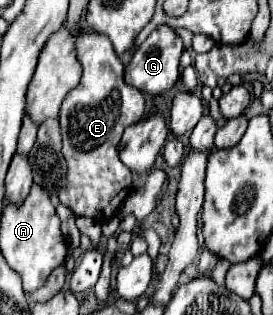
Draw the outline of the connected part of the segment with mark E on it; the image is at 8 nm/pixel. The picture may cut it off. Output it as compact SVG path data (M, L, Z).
M84 33L76 39L76 57L82 65L80 85L70 91L60 107L60 133L62 133L62 155L68 165L68 185L60 193L60 201L74 211L76 217L90 217L94 221L110 221L114 213L120 209L122 201L128 197L132 189L132 173L118 159L118 141L124 129L144 113L144 97L134 87L124 83L124 65L116 57L112 43L106 35L100 33Z

